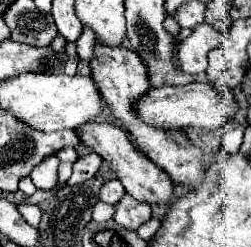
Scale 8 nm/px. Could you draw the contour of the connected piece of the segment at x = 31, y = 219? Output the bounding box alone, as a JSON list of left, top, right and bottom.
[18,205,42,228]

